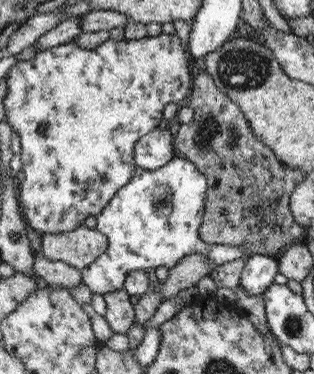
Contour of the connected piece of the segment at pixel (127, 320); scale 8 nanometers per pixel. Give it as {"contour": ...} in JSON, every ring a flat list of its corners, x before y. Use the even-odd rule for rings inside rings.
{"contour":[[124,289,104,295,104,301,106,301,104,319,112,333,118,333,124,337,128,335,128,329,134,325,134,307,128,303,128,297,130,295]]}

